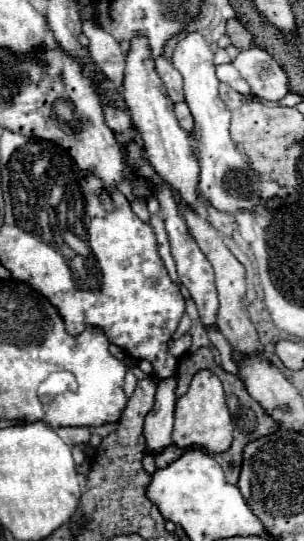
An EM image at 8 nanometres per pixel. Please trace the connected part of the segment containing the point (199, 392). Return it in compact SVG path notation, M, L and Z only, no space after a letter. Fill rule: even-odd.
M198 371L188 387L188 393L176 401L176 421L172 441L186 449L186 447L202 447L210 453L222 453L232 443L232 417L224 401L224 389L220 379L212 371Z

